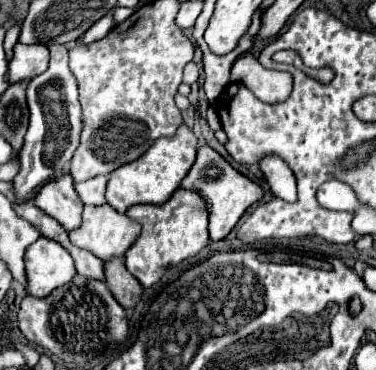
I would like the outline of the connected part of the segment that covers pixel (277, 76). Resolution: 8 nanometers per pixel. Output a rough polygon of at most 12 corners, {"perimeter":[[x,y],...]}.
{"perimeter":[[250,52],[234,62],[230,80],[264,102],[293,89],[289,72],[264,68]]}

